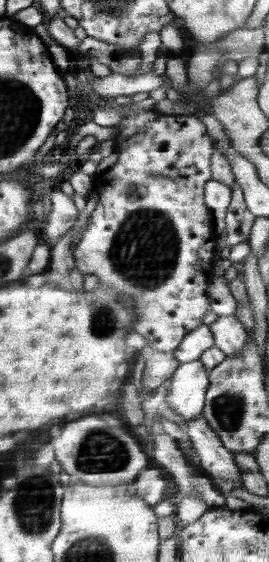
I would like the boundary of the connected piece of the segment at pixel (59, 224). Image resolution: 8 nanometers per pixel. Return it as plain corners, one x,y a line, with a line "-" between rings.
61,189
52,190
51,200
53,207
48,214
49,223
45,233
52,245
56,246
60,239
76,226
81,210
75,202
75,197
68,196

